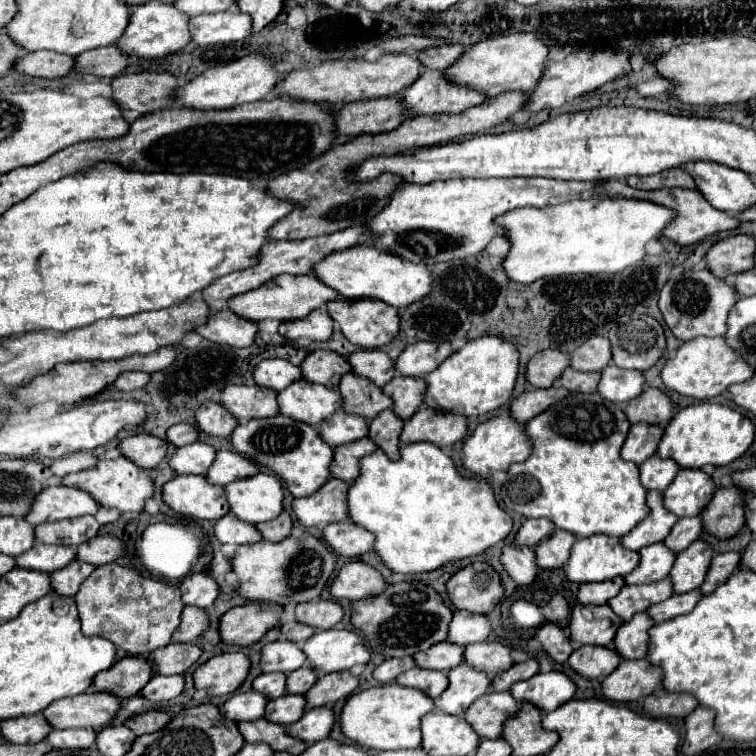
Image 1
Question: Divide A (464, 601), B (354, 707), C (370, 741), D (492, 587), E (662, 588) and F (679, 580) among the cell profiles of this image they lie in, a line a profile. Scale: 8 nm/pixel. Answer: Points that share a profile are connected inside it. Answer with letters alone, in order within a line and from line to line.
A D
B C
E
F

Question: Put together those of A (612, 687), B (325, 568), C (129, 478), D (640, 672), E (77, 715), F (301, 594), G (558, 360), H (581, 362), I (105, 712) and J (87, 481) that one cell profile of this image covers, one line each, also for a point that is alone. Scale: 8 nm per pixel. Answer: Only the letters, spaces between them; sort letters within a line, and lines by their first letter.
A D
B F
C J
E I
G
H

